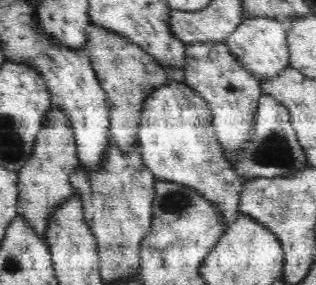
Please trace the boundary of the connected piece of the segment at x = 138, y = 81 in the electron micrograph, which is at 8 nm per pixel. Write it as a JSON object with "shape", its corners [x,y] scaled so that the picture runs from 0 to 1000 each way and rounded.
{"shape":[[[291,74],[278,84],[275,140],[263,172],[272,175],[313,295],[339,333],[345,474],[354,474],[354,488],[367,491],[386,523],[424,523],[453,351],[503,281],[525,277],[525,253],[459,168],[437,161],[399,126],[373,123],[373,112],[348,109],[345,98],[326,98],[320,88],[297,98],[294,84]]]}

